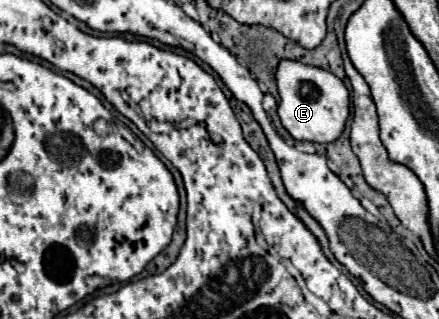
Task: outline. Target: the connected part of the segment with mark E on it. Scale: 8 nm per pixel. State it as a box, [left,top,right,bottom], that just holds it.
[276,60,350,142]

